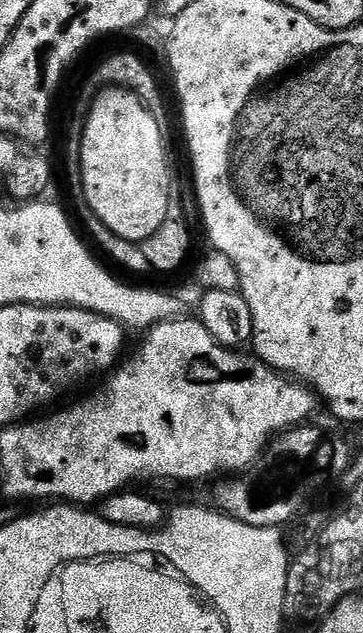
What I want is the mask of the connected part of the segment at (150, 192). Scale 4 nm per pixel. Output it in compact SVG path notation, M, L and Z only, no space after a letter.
M108 87L102 94L94 97L95 105L85 117L83 142L79 145L80 169L83 172L84 198L92 208L93 214L126 240L142 242L157 234L161 222L172 211L171 172L167 169L167 148L163 145L161 124L154 114L139 100L134 92L123 87Z

